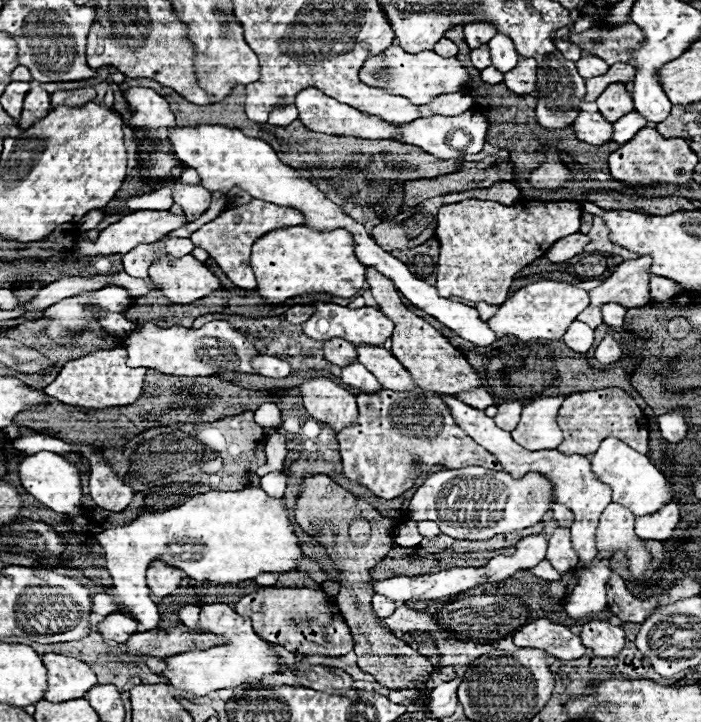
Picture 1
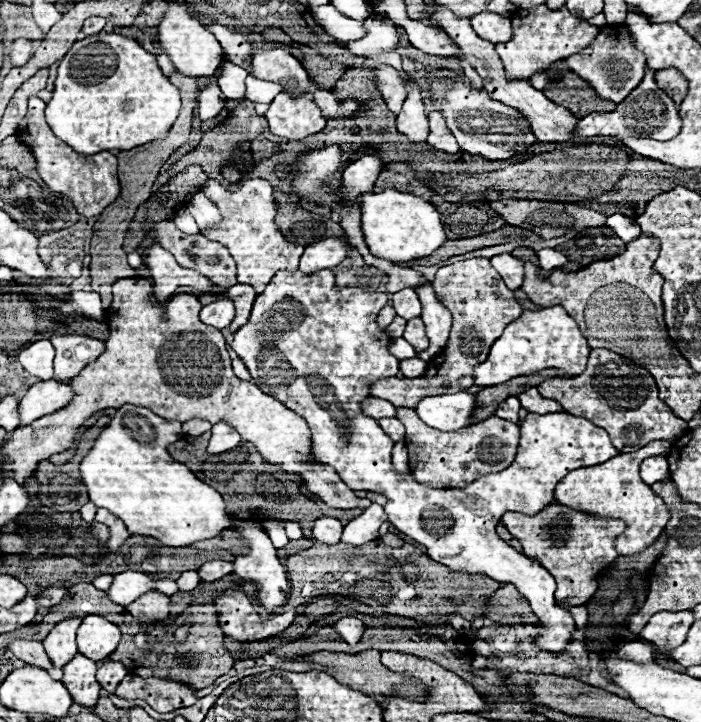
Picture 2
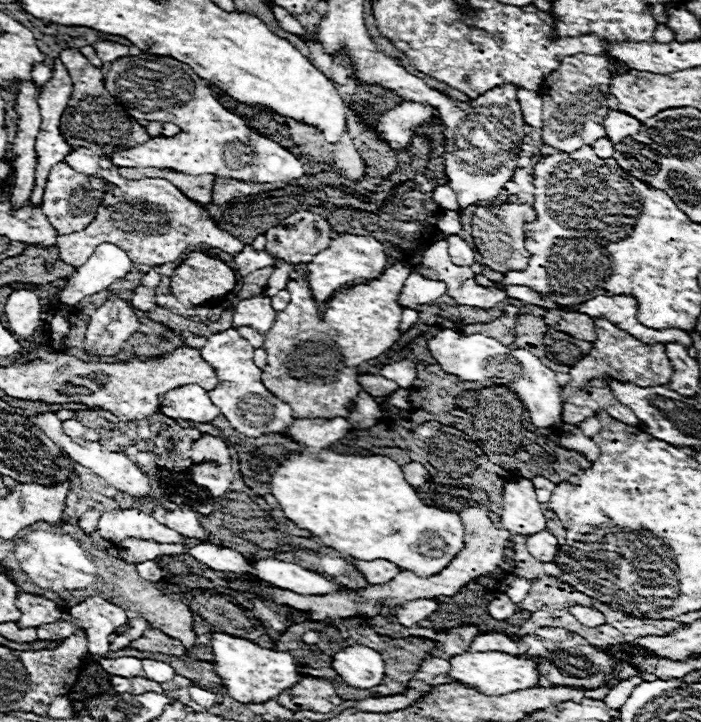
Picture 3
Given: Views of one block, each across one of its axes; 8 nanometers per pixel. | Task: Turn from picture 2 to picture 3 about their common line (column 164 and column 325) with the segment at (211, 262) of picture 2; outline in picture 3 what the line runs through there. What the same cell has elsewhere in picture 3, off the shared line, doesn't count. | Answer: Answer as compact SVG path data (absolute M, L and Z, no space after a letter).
M296 212L278 226L268 228L264 236L264 250L270 256L290 264L308 264L322 248L330 246L332 228L314 212Z

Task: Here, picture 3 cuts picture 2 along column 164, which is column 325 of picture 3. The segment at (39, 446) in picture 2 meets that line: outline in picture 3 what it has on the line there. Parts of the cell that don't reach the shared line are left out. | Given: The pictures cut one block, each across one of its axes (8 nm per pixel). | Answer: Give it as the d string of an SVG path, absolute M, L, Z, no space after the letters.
M396 262L388 266L380 278L374 278L368 284L358 284L354 288L336 290L330 300L314 300L308 280L290 280L286 290L290 292L290 304L276 314L274 328L266 334L264 350L268 352L268 366L264 366L262 382L264 386L278 396L282 402L292 406L294 418L336 418L346 416L348 404L358 396L362 386L358 384L358 366L370 358L378 358L388 352L400 338L398 324L402 316L402 306L398 304L398 294L410 276L410 266L406 262Z

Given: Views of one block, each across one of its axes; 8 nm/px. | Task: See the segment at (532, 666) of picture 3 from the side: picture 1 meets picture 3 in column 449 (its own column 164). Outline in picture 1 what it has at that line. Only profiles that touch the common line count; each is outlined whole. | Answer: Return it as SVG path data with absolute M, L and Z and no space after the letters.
M206 604L202 606L198 625L204 632L216 634L226 640L226 644L210 646L206 650L188 650L176 656L166 658L168 668L162 672L170 680L170 684L178 690L188 690L196 696L206 696L208 692L222 688L236 688L240 684L252 684L264 680L264 676L272 676L280 672L282 658L276 654L274 646L262 640L252 630L252 620L236 614L228 604Z

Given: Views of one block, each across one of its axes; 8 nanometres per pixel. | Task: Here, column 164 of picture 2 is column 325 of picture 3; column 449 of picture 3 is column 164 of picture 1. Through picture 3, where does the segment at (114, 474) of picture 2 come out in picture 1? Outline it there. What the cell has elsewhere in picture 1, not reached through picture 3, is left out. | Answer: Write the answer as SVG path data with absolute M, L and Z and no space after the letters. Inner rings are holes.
M244 488L236 492L210 490L196 494L178 508L144 514L128 526L104 530L96 534L96 542L106 550L106 568L114 578L114 592L93 596L92 612L106 616L120 612L118 606L126 606L126 610L144 626L142 630L152 630L160 622L160 614L154 608L146 585L146 571L154 560L180 568L200 582L210 580L216 584L238 584L242 580L252 580L262 572L296 570L298 558L302 556L282 500L268 498L260 488ZM176 554L200 556L198 560L180 560Z

